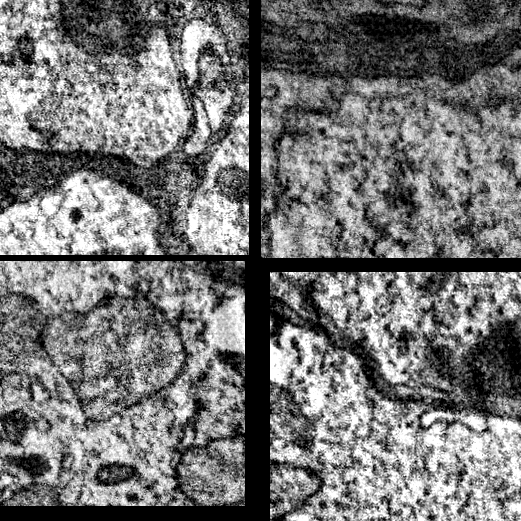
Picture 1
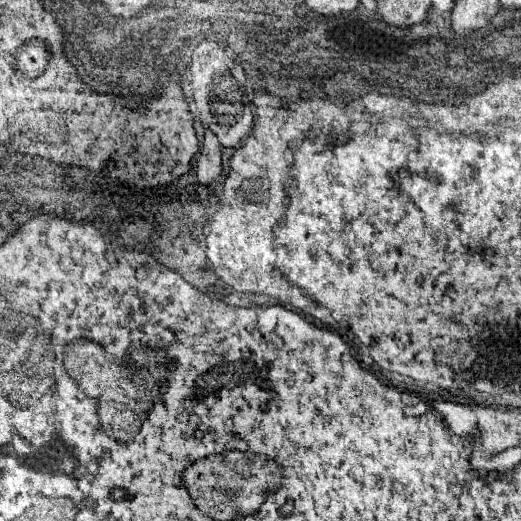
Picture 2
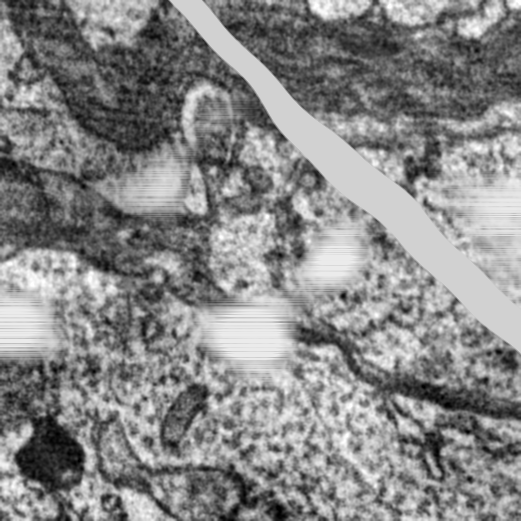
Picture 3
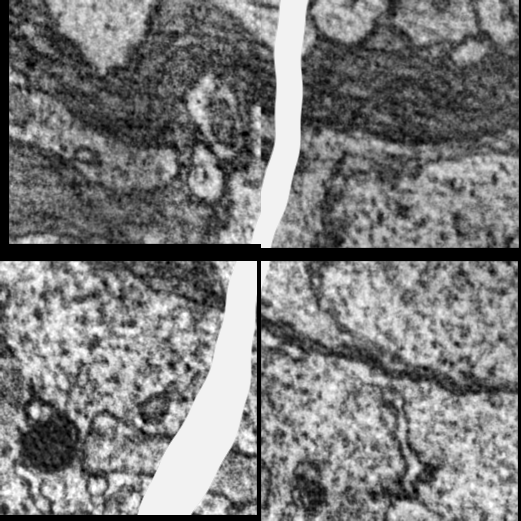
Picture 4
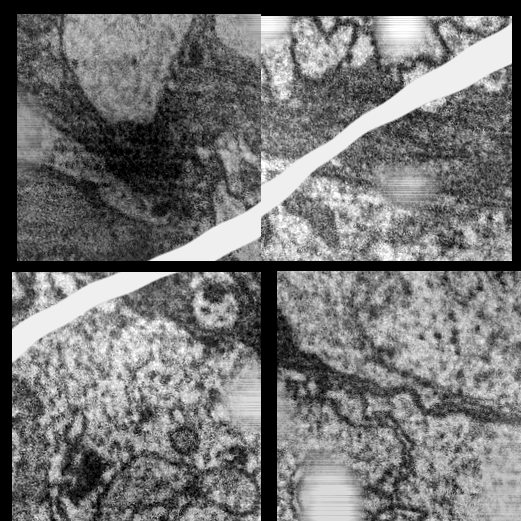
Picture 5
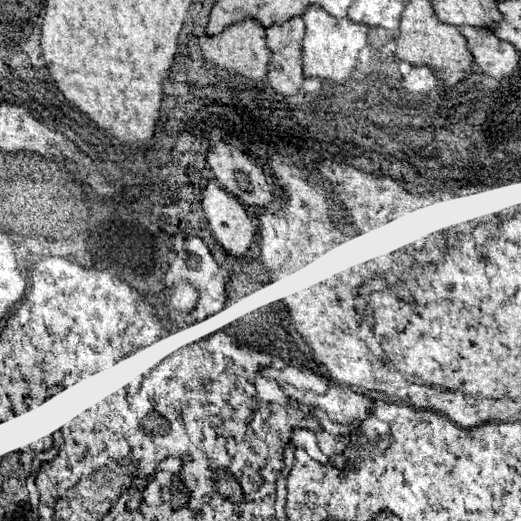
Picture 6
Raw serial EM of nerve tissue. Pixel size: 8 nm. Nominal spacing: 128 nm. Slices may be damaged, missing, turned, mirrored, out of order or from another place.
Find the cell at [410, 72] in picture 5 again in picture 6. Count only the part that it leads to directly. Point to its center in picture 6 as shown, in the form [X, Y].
[424, 78]

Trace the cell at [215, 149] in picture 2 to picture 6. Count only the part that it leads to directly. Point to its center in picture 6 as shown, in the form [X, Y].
[230, 225]

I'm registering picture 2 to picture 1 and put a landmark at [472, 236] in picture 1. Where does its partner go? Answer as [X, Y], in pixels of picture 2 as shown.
[473, 239]

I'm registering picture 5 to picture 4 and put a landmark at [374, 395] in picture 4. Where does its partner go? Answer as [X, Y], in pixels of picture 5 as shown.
[383, 412]

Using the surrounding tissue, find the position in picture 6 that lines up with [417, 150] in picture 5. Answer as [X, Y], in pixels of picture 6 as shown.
[419, 120]

